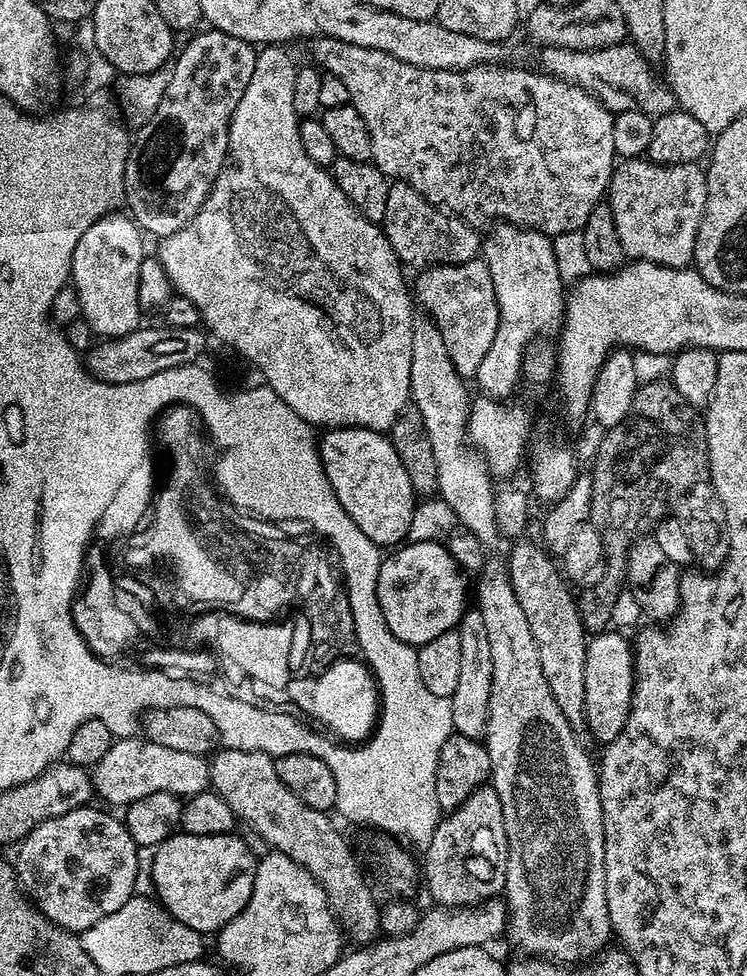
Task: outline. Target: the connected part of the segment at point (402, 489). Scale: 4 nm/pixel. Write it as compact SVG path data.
M329 428L323 434L318 440L321 460L342 510L350 514L354 526L366 534L370 544L379 544L384 550L403 545L418 497L389 437L369 428Z

